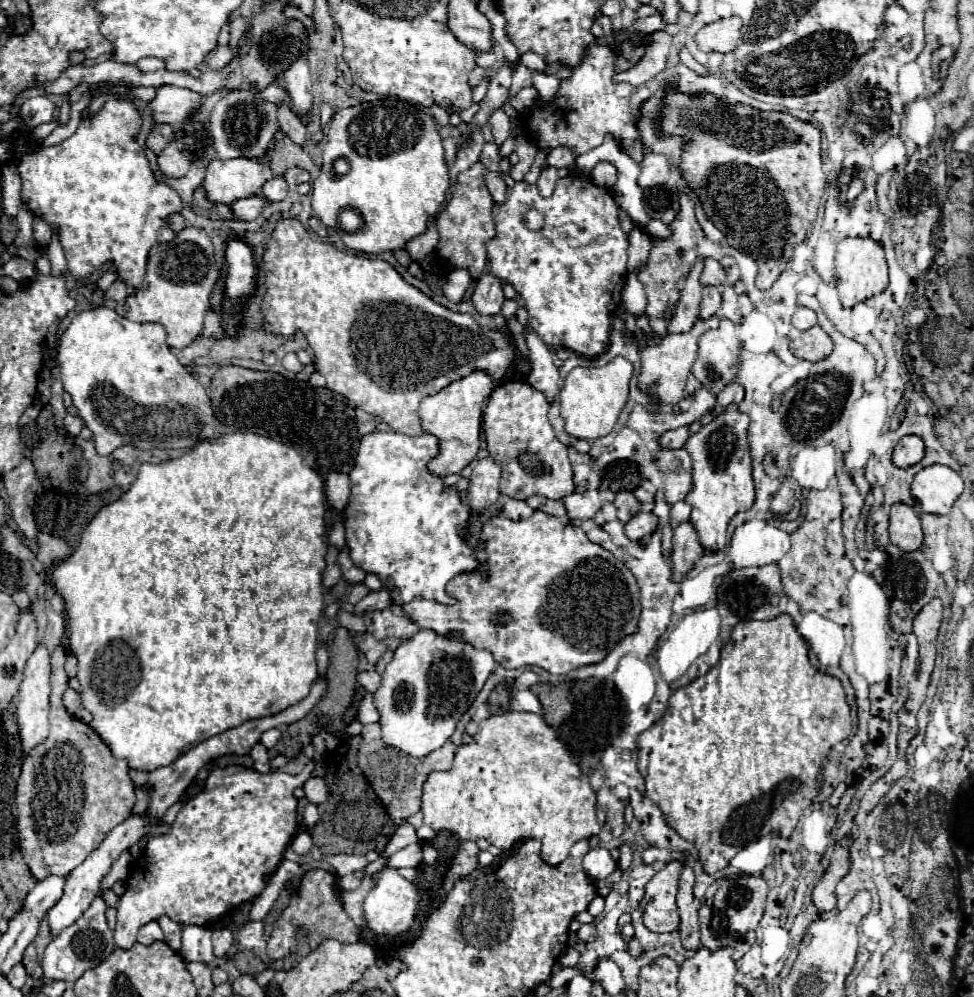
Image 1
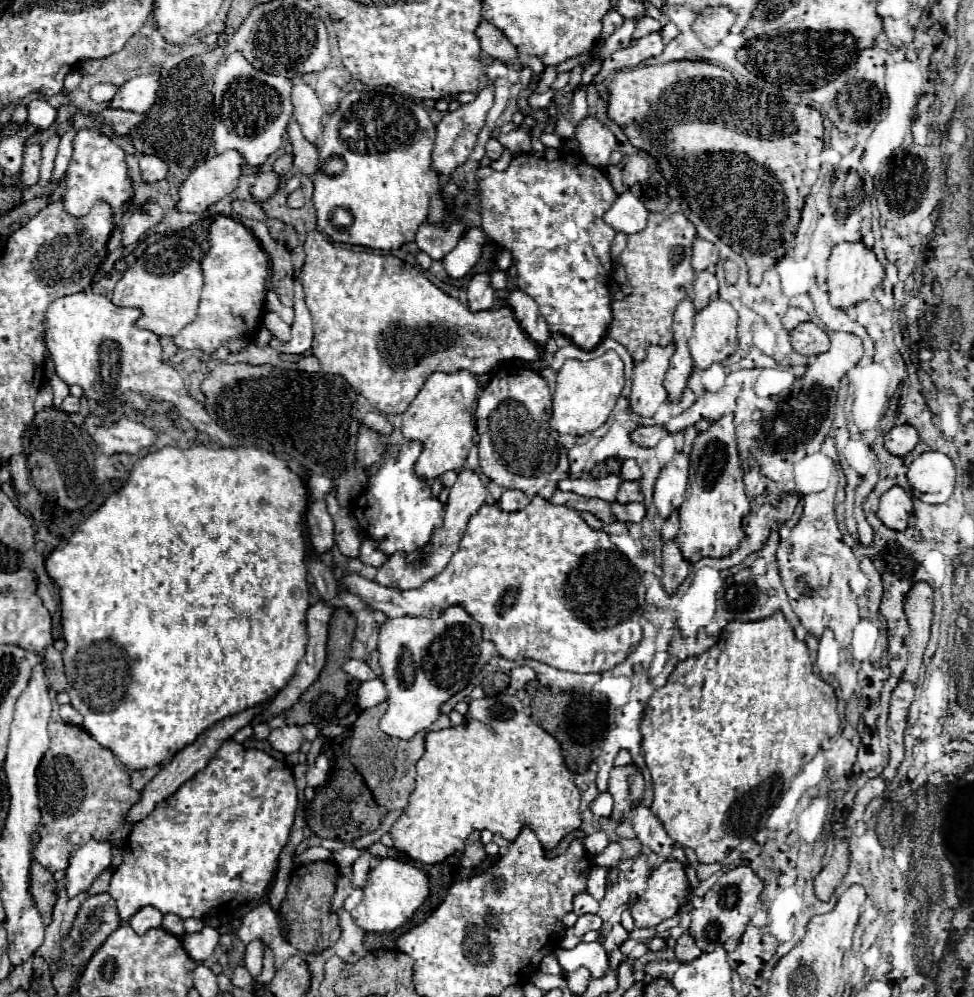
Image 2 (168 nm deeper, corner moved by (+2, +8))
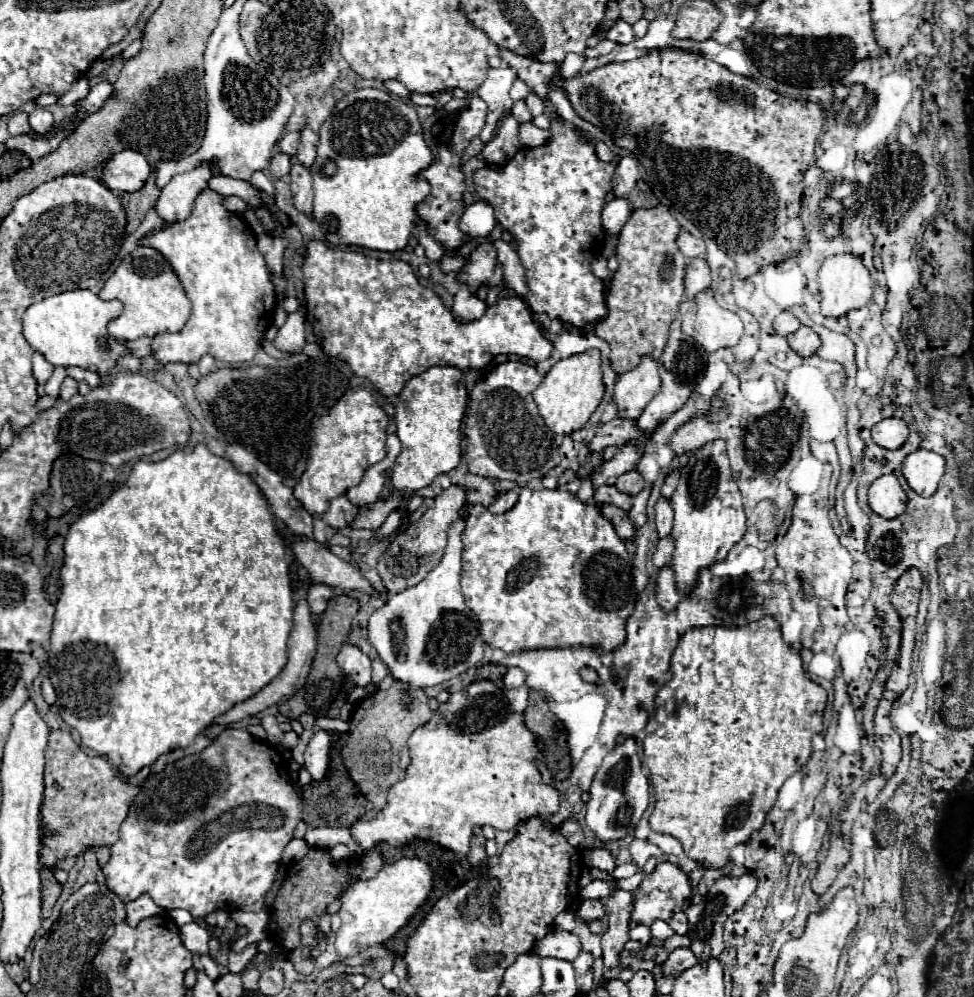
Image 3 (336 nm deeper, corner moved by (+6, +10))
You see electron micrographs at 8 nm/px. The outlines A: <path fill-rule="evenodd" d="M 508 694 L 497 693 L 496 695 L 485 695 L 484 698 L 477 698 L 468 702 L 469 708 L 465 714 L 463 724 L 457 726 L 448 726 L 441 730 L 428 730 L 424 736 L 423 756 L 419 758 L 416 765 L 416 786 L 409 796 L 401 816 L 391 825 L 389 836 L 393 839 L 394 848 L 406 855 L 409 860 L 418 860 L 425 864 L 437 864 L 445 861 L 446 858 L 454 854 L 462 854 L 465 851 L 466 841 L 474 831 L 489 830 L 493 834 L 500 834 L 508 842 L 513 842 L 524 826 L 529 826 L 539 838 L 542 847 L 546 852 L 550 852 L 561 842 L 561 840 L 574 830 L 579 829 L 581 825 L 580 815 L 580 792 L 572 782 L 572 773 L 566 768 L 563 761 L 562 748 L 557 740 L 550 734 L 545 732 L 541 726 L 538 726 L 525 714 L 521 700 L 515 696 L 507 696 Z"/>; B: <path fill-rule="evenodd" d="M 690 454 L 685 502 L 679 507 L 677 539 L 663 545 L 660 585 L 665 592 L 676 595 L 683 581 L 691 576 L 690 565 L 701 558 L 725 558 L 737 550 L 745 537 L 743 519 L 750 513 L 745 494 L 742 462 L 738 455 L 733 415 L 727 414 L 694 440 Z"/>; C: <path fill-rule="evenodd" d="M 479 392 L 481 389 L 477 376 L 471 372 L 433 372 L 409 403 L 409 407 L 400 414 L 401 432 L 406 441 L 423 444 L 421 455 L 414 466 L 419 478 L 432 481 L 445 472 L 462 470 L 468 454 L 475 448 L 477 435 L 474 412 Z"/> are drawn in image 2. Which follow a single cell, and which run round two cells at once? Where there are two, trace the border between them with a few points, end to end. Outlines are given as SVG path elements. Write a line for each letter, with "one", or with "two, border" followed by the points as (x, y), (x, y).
A: one
B: two, border (676, 539), (675, 543), (680, 553), (690, 564)
C: one

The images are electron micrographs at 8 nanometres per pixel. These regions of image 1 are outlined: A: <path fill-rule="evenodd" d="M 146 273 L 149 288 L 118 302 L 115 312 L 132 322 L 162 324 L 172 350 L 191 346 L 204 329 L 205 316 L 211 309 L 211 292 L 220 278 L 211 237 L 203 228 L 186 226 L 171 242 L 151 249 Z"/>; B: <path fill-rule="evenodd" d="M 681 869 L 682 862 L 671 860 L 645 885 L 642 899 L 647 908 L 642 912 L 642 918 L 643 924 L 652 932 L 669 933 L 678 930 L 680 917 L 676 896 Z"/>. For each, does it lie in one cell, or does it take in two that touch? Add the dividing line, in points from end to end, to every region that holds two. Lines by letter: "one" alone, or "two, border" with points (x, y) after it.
A: one
B: one

